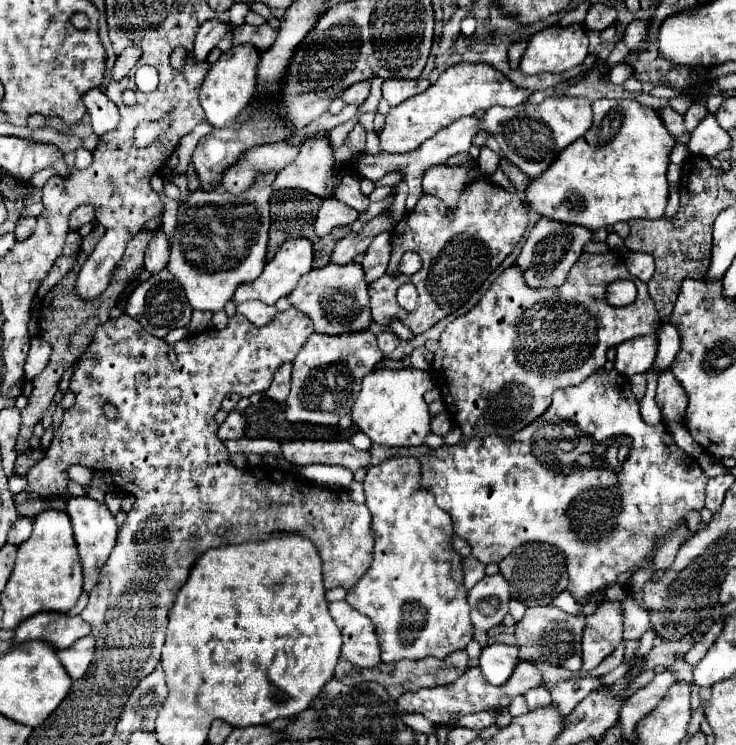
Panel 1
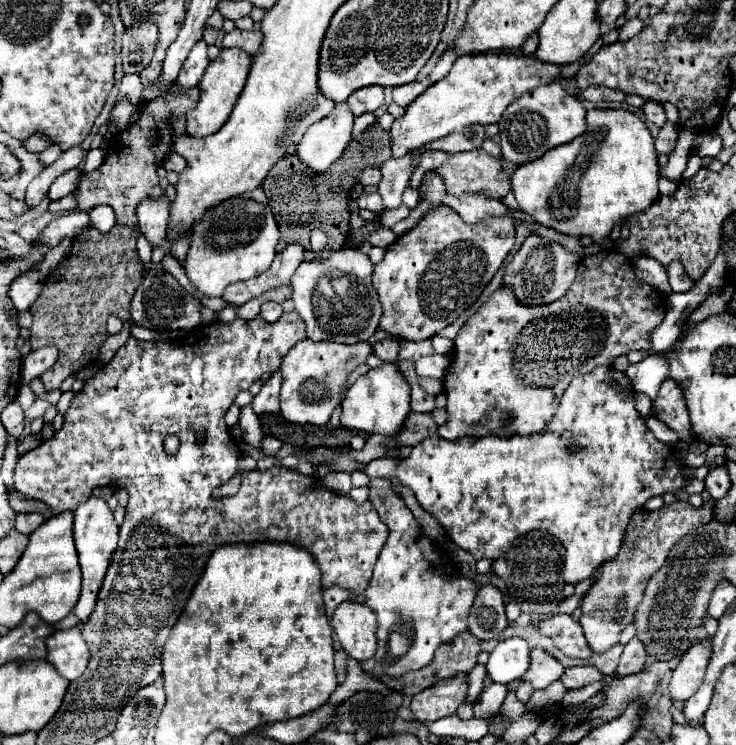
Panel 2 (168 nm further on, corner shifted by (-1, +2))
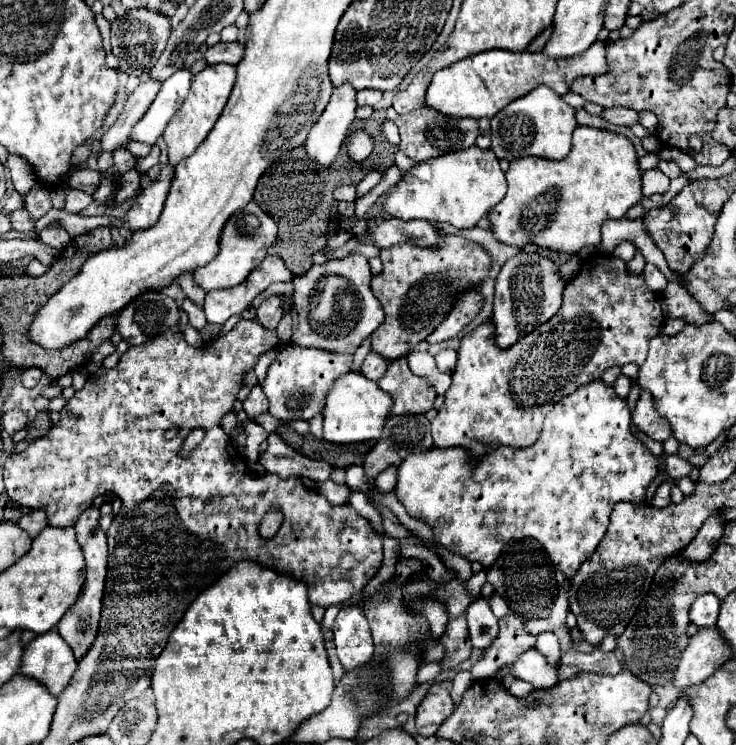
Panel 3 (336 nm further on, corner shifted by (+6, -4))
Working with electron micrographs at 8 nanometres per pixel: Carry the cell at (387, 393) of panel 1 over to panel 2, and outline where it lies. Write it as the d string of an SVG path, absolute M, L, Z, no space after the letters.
M382 364L360 376L342 400L340 424L364 434L396 434L410 414L410 386L404 376L394 370L394 364Z

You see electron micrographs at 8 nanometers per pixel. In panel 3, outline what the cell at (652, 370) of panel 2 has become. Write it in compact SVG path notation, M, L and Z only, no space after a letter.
M619 376L617 378L617 382L613 384L613 388L615 388L615 392L619 394L619 396L623 396L623 398L627 398L627 394L629 394L629 390L633 388L633 380L629 378L629 376Z

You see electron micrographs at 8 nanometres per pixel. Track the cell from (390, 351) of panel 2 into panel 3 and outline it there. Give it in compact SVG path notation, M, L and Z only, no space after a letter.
M371 350L371 352L367 354L363 366L361 366L361 372L363 372L363 376L367 376L367 378L379 382L381 376L387 372L387 366L389 366L389 360Z

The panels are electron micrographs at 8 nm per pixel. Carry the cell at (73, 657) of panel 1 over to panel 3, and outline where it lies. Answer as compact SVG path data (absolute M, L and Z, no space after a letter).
M49 630L39 634L25 648L25 656L21 662L21 672L43 682L53 696L59 696L73 678L77 670L77 660L73 650L59 636L57 630Z

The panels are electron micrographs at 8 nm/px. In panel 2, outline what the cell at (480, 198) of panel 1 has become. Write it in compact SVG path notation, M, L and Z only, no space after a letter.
M440 206L430 210L410 232L388 246L384 260L374 266L374 288L384 306L380 328L398 340L418 342L436 336L480 298L480 294L512 250L514 232L514 220L506 216L484 218L478 224L464 224L452 208Z

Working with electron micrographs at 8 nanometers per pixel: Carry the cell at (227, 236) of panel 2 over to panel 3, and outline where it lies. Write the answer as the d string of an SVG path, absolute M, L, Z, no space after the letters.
M249 202L245 208L237 210L227 222L221 232L219 240L219 254L213 258L207 266L193 270L193 280L197 286L201 286L205 292L217 290L217 288L233 288L241 284L253 268L257 268L263 258L267 256L269 246L277 238L277 224L255 204Z

